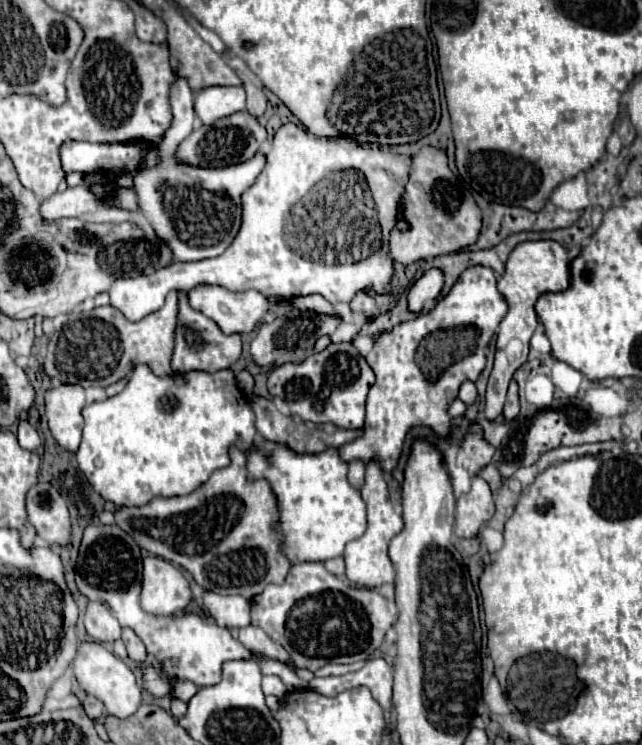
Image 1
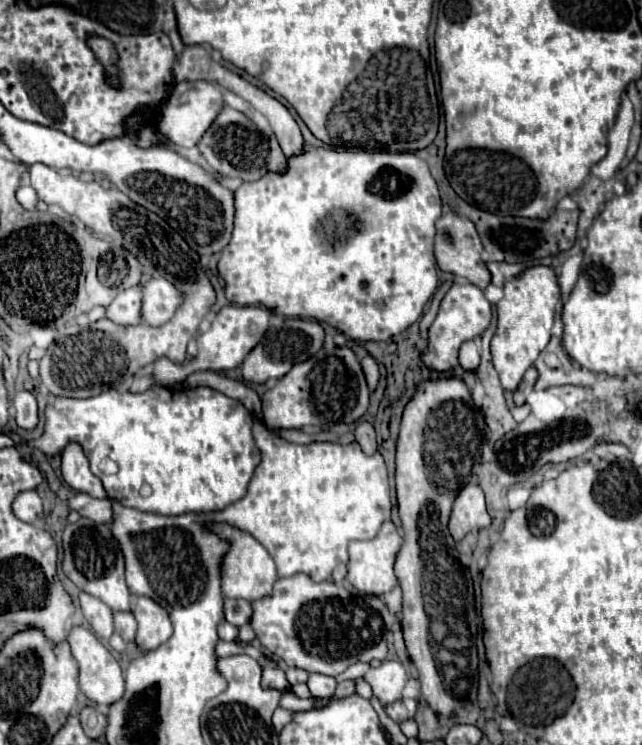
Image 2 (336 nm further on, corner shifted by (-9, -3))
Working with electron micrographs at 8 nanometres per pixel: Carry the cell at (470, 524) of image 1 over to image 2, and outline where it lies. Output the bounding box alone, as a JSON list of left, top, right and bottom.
[449,482,491,542]

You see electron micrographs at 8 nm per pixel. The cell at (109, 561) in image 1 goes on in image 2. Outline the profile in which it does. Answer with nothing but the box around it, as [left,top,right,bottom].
[63,518,133,612]

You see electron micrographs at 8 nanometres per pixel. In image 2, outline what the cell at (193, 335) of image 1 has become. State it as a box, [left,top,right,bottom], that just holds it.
[187,306,269,372]

